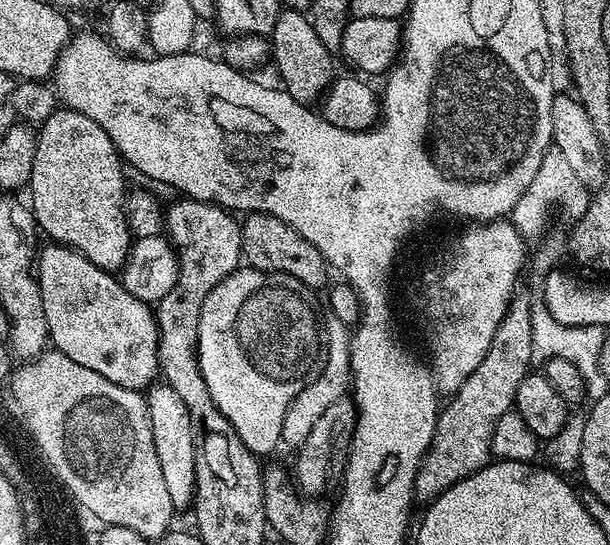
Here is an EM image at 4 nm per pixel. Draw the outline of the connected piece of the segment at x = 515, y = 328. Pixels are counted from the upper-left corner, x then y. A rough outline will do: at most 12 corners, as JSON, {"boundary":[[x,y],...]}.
{"boundary":[[512,297],[486,358],[436,419],[416,475],[431,502],[493,459],[528,375],[532,306]]}

